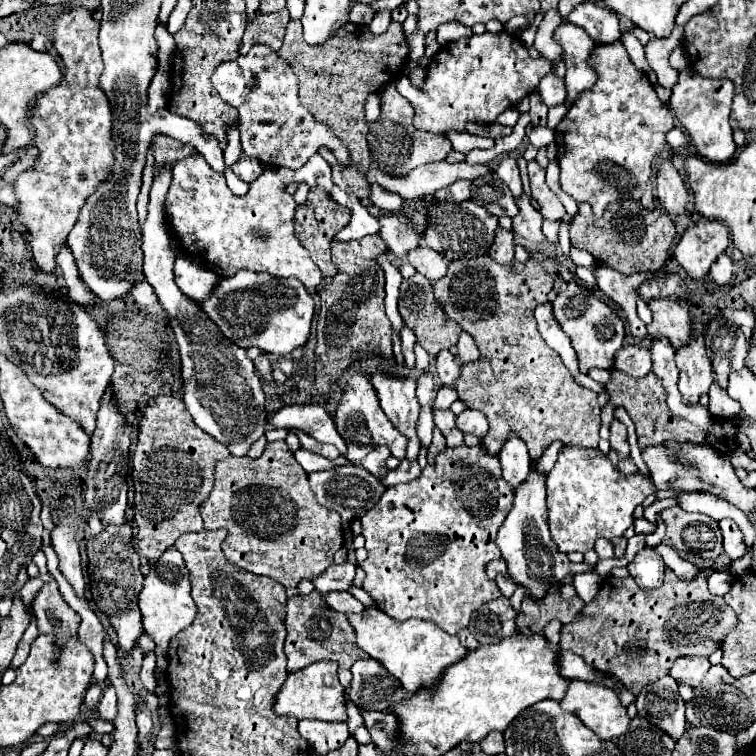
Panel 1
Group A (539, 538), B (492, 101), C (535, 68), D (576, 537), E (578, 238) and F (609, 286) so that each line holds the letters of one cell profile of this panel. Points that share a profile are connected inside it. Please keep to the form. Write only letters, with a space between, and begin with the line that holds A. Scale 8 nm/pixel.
A
B C
D
E
F

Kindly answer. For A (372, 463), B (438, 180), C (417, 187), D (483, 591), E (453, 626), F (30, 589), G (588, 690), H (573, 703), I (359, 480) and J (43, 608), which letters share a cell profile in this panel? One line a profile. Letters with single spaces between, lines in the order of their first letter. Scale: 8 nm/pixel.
A
B C
D E
F
G H
I
J

